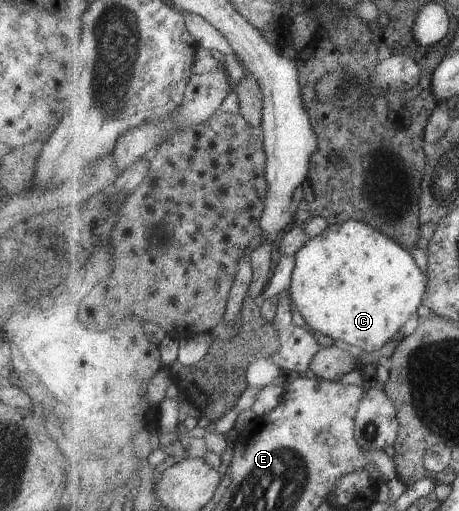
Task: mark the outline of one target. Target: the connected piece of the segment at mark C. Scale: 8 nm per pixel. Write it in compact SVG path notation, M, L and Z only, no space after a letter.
M359 220L331 224L323 234L311 239L297 252L295 264L291 300L309 328L333 340L357 346L362 353L383 348L405 324L418 319L417 310L423 305L428 291L428 274L421 272L412 252L381 230Z

